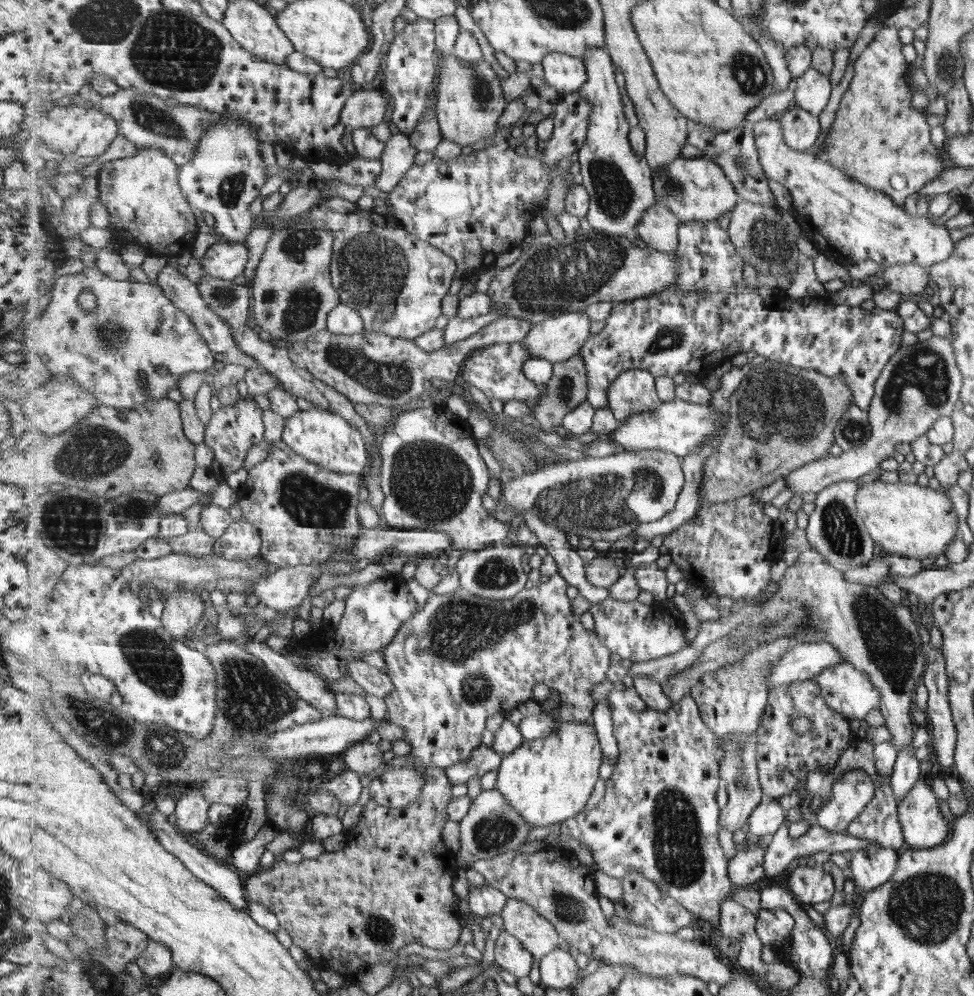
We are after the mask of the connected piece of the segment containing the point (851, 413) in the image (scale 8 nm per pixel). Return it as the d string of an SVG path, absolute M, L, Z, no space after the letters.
M855 403L843 414L837 422L834 431L835 442L845 451L867 443L872 434L872 424L869 420L868 409L861 408Z

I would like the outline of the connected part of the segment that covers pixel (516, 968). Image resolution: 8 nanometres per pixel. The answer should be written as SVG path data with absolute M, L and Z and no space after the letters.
M503 929L494 945L493 962L518 978L529 977L535 964L535 955L530 953L519 938Z

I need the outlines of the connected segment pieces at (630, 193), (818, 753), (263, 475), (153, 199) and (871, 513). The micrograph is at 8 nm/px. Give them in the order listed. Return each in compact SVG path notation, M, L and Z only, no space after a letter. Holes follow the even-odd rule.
M597 46L587 48L584 62L589 80L586 86L583 86L583 89L578 92L580 92L582 96L586 96L586 98L594 104L588 138L584 147L578 154L578 160L581 165L582 185L585 186L587 192L591 194L587 221L593 229L601 233L635 239L638 227L644 220L645 214L650 210L653 204L658 202L654 188L655 181L653 181L654 171L644 156L639 156L636 151L633 150L632 143L629 141L631 126L629 126L629 122L627 122L627 118L625 118L623 102L621 102L621 94L619 94L621 90L619 90L619 84L617 84L617 80L615 80L615 68L617 66L614 64L607 48L597 48Z
M801 679L770 690L768 706L759 725L759 779L766 798L779 799L793 792L801 792L802 800L809 798L807 778L811 772L835 772L837 762L847 748L859 742L853 738L849 717L833 710L821 690L819 681ZM797 716L807 716L813 721L813 730L797 734L791 721Z
M281 444L271 450L266 461L248 471L246 483L237 501L245 518L260 530L263 541L260 553L262 559L279 568L321 564L329 560L339 546L353 542L365 531L359 510L362 502L359 492L363 482L360 475L341 474L325 469L309 461L305 455L297 453L288 444Z
M148 149L138 150L135 157L120 159L105 163L98 171L101 194L100 202L109 213L109 231L115 234L122 242L131 239L148 254L155 256L181 256L185 251L194 249L194 242L199 234L197 218L193 214L193 207L179 186L178 165L163 152Z
M875 479L859 485L855 503L873 542L877 542L886 554L919 562L929 557L937 559L943 556L947 544L957 536L957 514L949 498L943 491L928 486Z

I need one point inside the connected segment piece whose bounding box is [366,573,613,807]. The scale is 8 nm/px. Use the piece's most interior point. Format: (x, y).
(462, 659)

